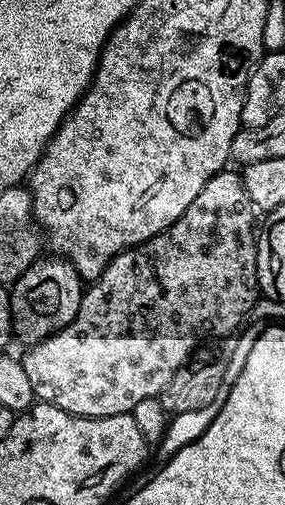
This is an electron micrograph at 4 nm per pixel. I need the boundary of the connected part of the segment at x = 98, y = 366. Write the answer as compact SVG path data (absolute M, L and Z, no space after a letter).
M226 168L226 169L224 169L224 170L221 170L221 171L219 171L219 172L218 172L218 173L217 173L217 174L216 174L216 175L215 175L215 176L211 176L211 180L207 180L207 184L203 184L203 192L199 192L199 196L195 196L195 200L191 200L191 208L187 208L187 212L183 212L183 216L179 216L179 220L175 220L175 224L171 224L171 228L170 228L170 229L169 229L169 230L165 230L165 231L164 231L164 232L162 232L162 234L156 234L156 235L155 235L155 236L154 236L154 238L152 238L152 239L151 239L151 240L147 240L147 241L146 241L146 242L144 242L144 243L143 243L143 244L139 244L139 245L138 245L138 246L132 246L132 247L131 247L131 248L130 248L130 249L129 249L129 250L125 250L125 251L124 251L124 252L122 252L122 253L121 253L121 254L120 254L120 255L119 255L119 256L115 256L115 257L114 257L114 258L113 258L113 259L112 259L112 260L111 260L111 264L107 264L107 268L106 268L106 269L105 269L105 270L104 270L104 272L102 272L102 274L100 274L100 276L98 276L98 277L97 277L97 278L94 278L94 279L92 279L92 281L90 281L90 282L89 282L89 283L88 283L88 286L87 286L87 289L86 289L86 290L85 290L85 291L84 291L84 293L82 293L82 295L81 295L81 303L80 303L80 304L79 304L79 312L78 312L78 313L77 313L77 314L76 314L76 316L75 316L75 317L74 317L74 318L73 318L73 319L72 319L72 320L71 320L71 324L67 324L67 325L66 325L66 326L65 326L65 327L64 327L64 328L62 328L62 330L60 330L60 331L59 331L59 332L58 332L58 333L57 333L57 334L52 334L52 336L50 336L50 338L44 338L44 339L43 339L43 340L42 340L42 342L35 342L35 343L32 343L32 345L30 345L30 346L29 346L29 347L28 347L28 349L26 349L26 350L29 350L29 351L27 351L27 352L26 352L26 354L25 354L25 355L23 355L23 354L21 354L21 355L20 355L20 358L19 358L19 359L20 359L20 362L21 362L21 364L22 364L22 366L23 366L23 371L24 371L24 372L27 372L27 377L28 377L28 379L29 379L29 380L31 380L31 388L33 388L33 389L34 389L34 396L35 396L35 399L37 399L37 400L40 400L40 401L43 401L43 402L46 402L46 403L47 403L47 404L55 404L55 408L63 408L63 412L71 412L71 413L72 413L72 414L74 414L74 415L75 415L75 416L83 416L83 417L84 417L84 418L102 418L102 417L103 417L103 416L119 416L119 415L120 415L120 414L132 414L132 412L133 412L133 409L134 409L134 408L135 408L135 404L139 404L139 403L140 403L140 402L141 402L141 401L142 401L142 400L147 400L147 399L148 399L148 398L156 398L156 397L158 397L158 396L160 396L160 395L161 395L161 393L162 393L162 392L163 392L163 388L167 388L167 384L171 384L171 376L175 376L175 372L176 372L176 371L177 371L177 370L179 370L179 369L181 369L181 367L182 367L182 366L184 366L184 365L186 365L186 363L188 363L188 362L189 362L189 361L190 361L190 359L192 359L192 358L189 358L189 357L191 357L191 356L192 356L192 354L193 354L193 349L195 349L195 348L196 348L196 346L197 346L197 345L199 345L199 344L200 344L200 342L201 342L201 341L203 341L203 340L204 340L204 338L225 338L225 337L227 337L227 336L228 336L228 334L229 334L229 333L231 333L231 332L232 332L232 330L233 330L233 329L234 329L234 330L233 330L233 332L232 332L232 334L233 334L233 333L234 333L234 331L236 331L236 330L237 330L237 329L238 329L238 327L240 327L240 326L241 326L241 325L242 325L242 323L244 323L244 322L245 322L245 314L246 314L246 313L247 313L247 312L248 312L248 310L249 310L249 309L251 309L251 308L252 308L252 306L253 306L253 304L254 304L254 302L256 302L256 300L258 300L258 298L259 298L259 291L258 291L258 289L257 289L257 236L258 236L258 231L257 231L257 230L256 230L256 229L255 229L255 222L254 222L254 226L253 226L253 214L254 214L254 215L255 215L255 207L254 207L254 204L253 204L253 201L251 201L251 200L250 200L250 198L249 198L249 197L248 197L248 196L247 196L247 192L246 192L246 191L245 191L245 189L244 189L244 188L243 188L243 180L242 180L242 179L241 179L241 176L240 176L240 173L238 173L238 171L237 171L237 170L236 170L236 169L233 169L233 170L234 170L234 171L233 171L233 170L232 170L232 169L233 169L233 168Z

